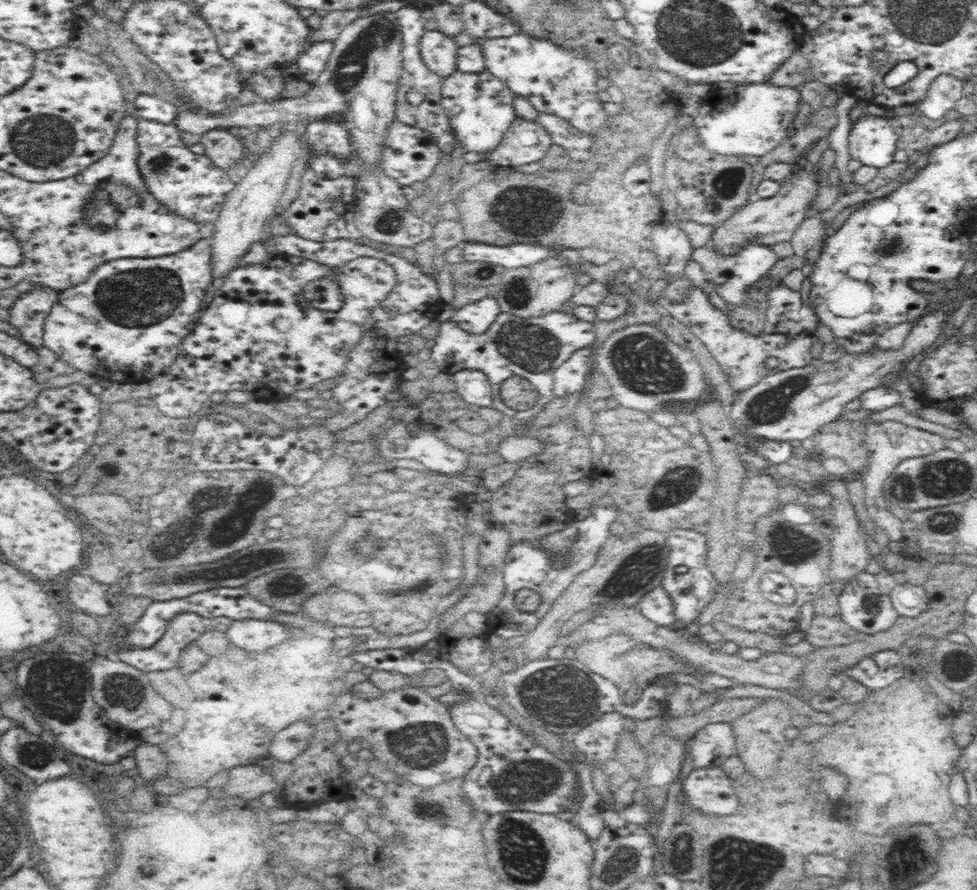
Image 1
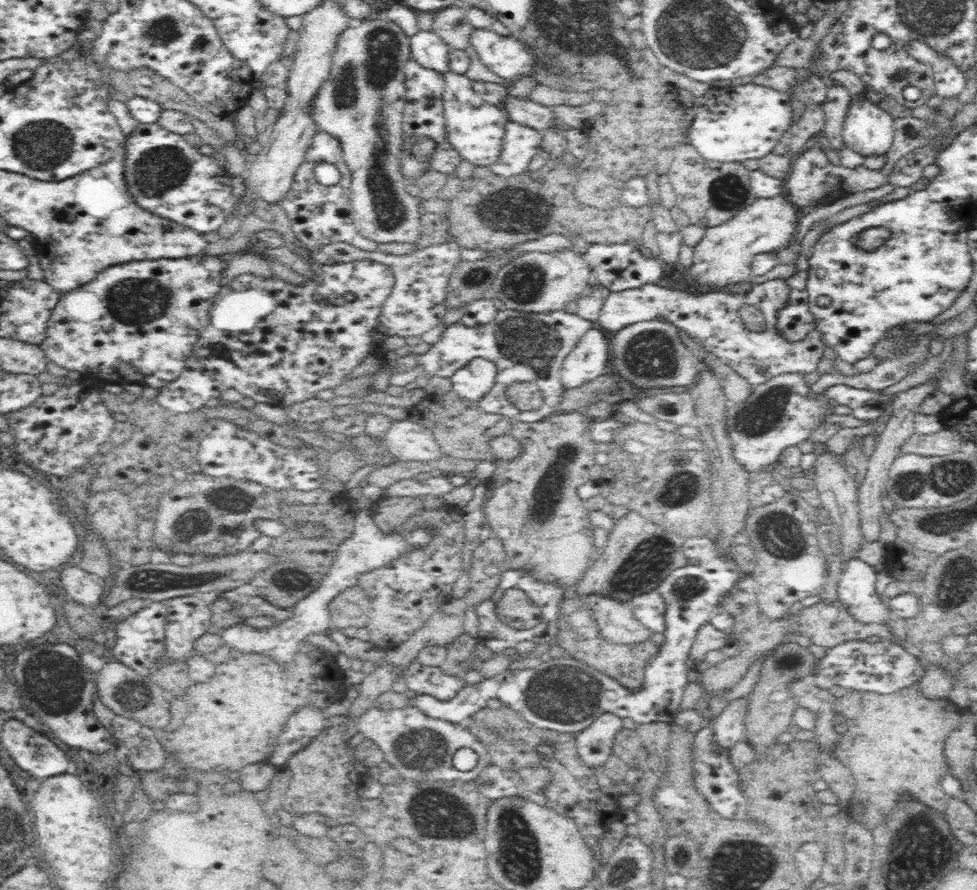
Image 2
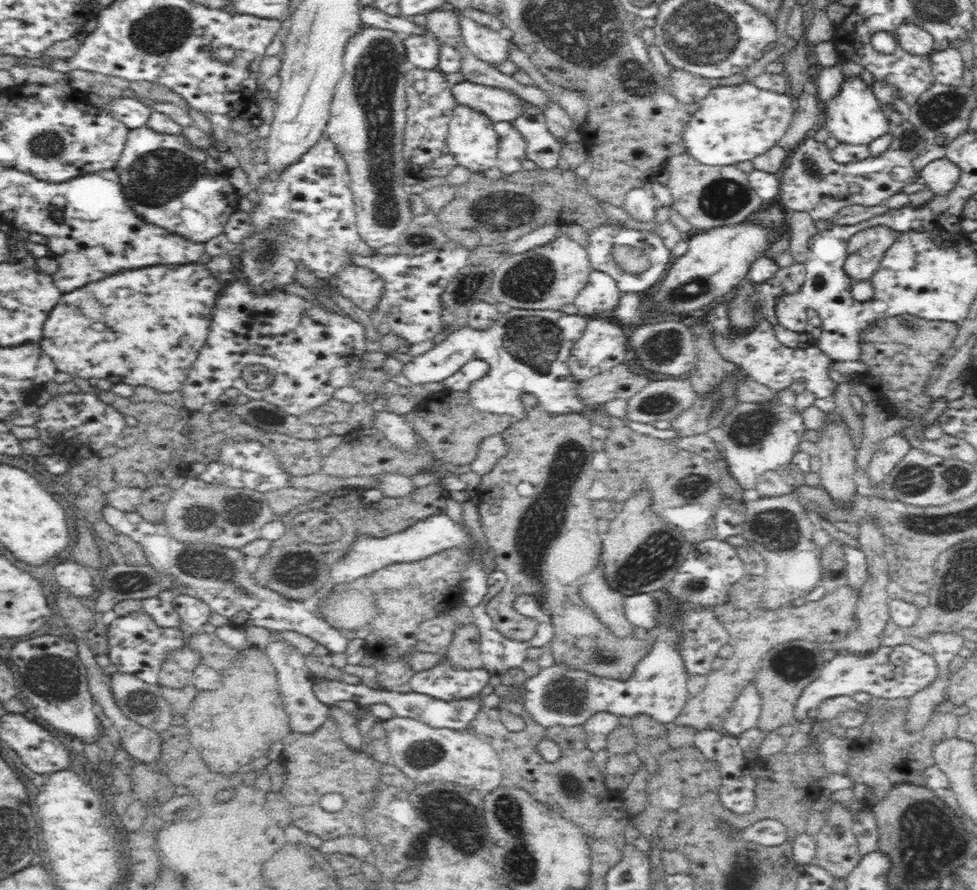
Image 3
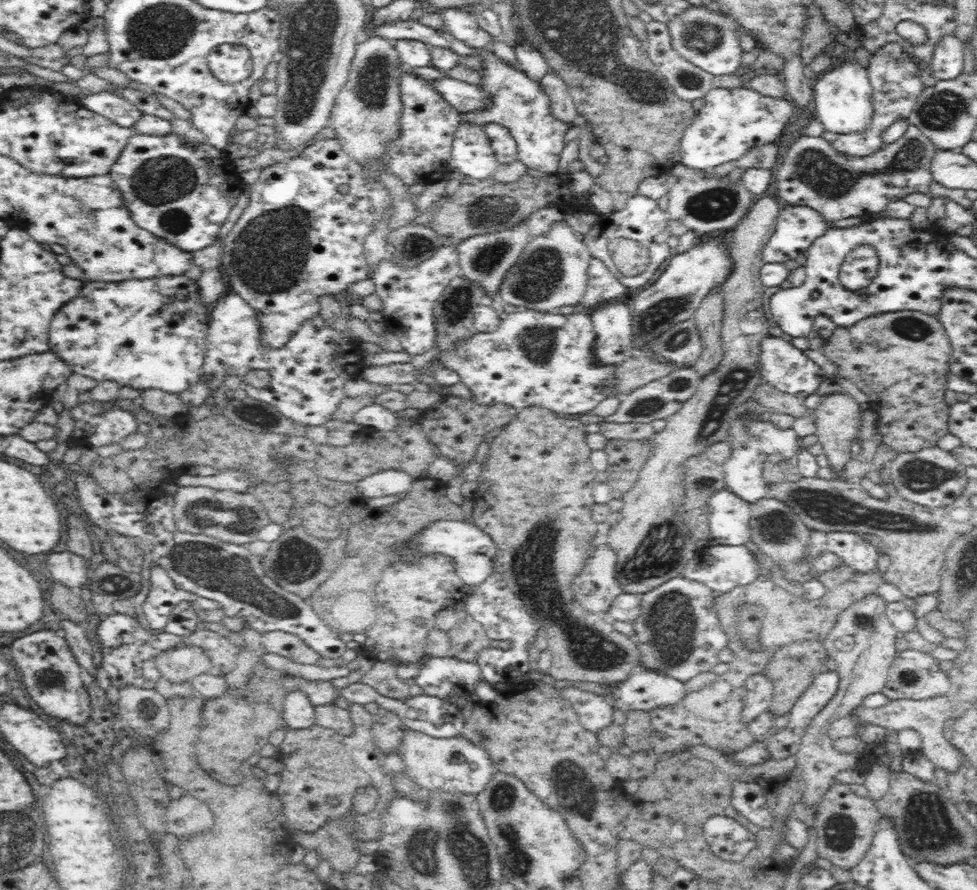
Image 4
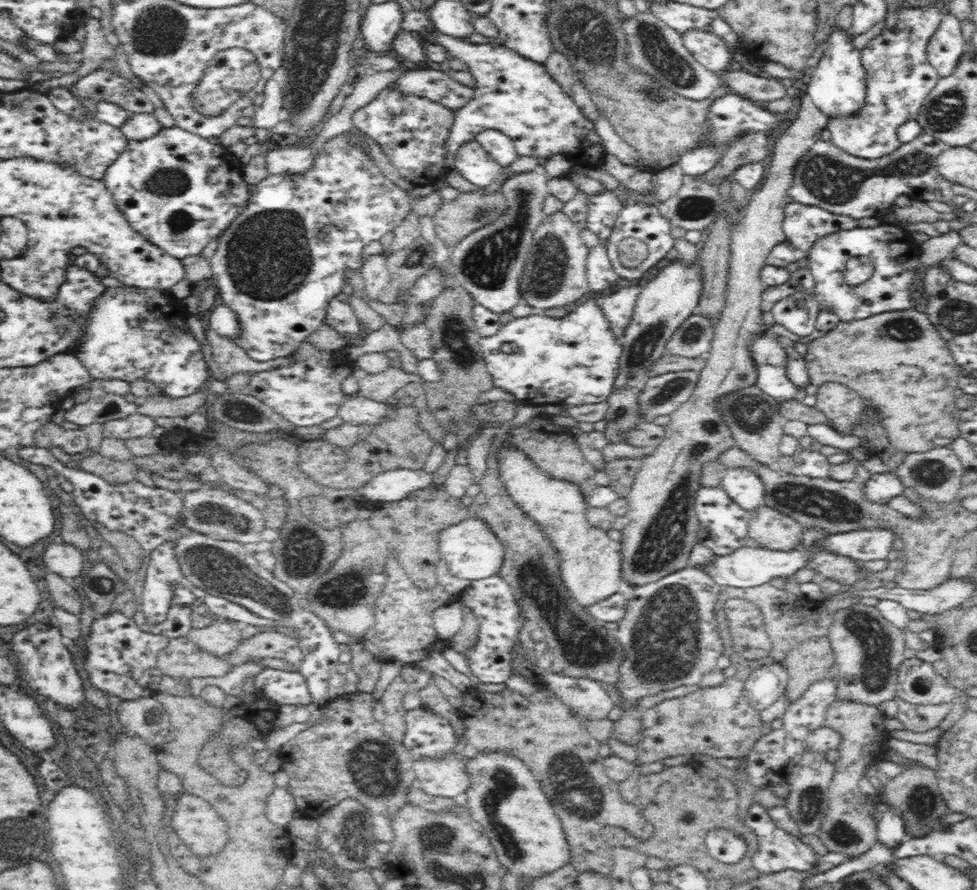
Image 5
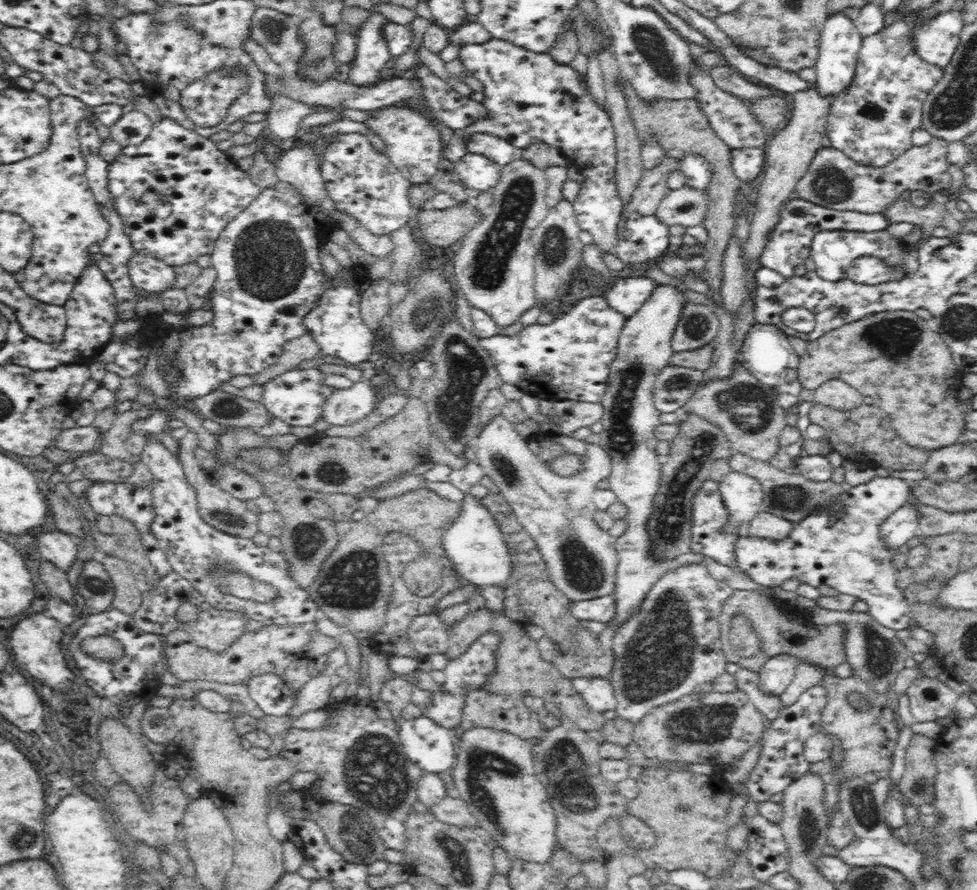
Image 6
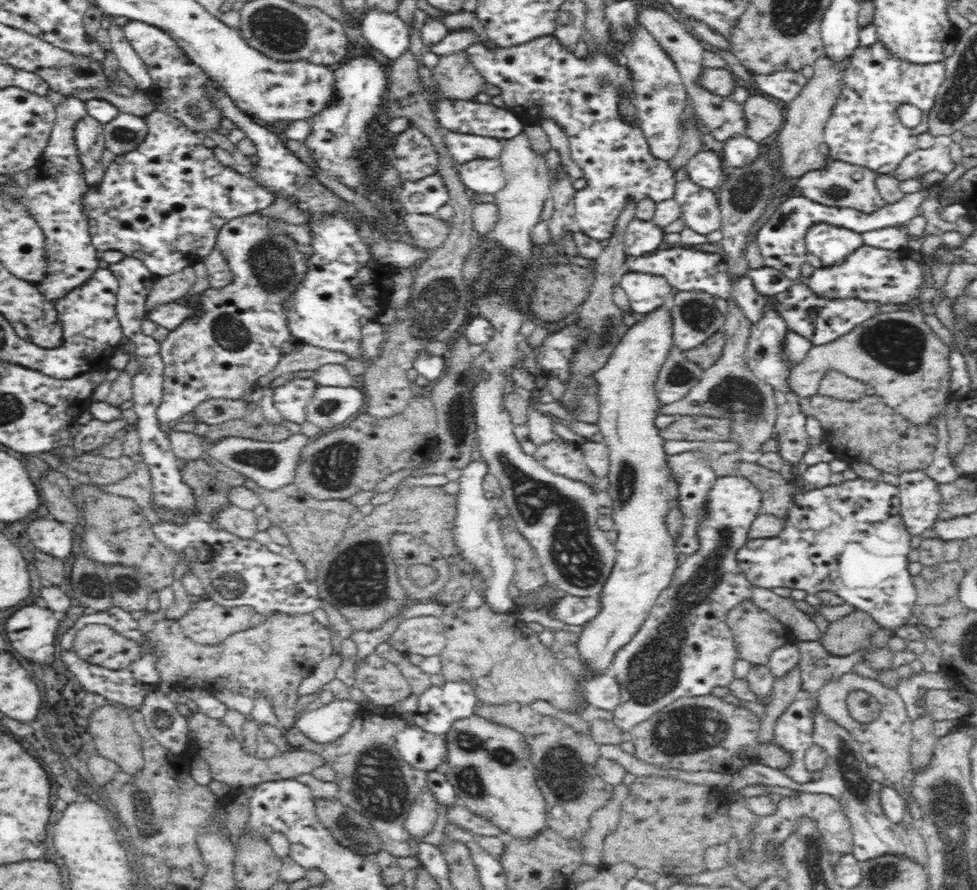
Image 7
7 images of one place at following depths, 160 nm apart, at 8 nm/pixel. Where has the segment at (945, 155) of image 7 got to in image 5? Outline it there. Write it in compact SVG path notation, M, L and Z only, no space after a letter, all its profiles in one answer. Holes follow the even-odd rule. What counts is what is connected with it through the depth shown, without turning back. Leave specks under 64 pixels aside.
M923 133L908 144L902 143L902 146L890 155L863 159L843 152L830 141L819 139L806 155L798 159L788 193L794 202L819 206L834 214L856 220L876 216L878 212L887 213L894 205L894 200L904 194L913 200L937 200L950 204L955 196L952 183L936 168L937 156L950 148L948 144Z

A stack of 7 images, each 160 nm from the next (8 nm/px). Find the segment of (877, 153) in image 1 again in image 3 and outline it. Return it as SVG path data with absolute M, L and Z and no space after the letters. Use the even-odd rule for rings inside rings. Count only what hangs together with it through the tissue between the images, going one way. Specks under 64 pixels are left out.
M860 77L846 79L838 90L838 94L822 104L823 119L821 126L826 127L831 137L839 143L852 145L870 145L874 140L891 133L892 124L888 120L888 112L880 109L880 102Z

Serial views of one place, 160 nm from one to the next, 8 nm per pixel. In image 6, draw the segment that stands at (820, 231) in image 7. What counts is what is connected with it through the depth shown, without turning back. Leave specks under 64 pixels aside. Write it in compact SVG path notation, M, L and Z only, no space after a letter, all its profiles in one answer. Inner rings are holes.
M882 229L874 232L856 232L846 230L824 230L817 232L811 240L810 254L816 265L816 272L819 278L829 282L839 282L846 279L847 267L850 267L853 260L860 256L876 256L885 260L889 266L902 266L902 252L904 252L902 240L894 240L894 237Z

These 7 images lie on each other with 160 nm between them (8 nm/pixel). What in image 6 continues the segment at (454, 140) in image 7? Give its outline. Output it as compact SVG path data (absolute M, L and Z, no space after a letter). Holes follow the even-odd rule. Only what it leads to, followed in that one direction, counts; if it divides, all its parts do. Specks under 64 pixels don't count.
M485 133L472 134L465 139L468 154L478 154L500 165L522 159L523 150L515 148L508 140Z

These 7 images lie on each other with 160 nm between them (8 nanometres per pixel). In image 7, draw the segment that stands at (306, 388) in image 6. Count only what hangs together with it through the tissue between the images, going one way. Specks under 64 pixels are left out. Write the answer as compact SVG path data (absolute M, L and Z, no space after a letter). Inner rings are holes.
M294 377L281 386L273 388L273 404L283 420L290 420L296 424L306 421L306 406L318 386L319 384L310 377Z

